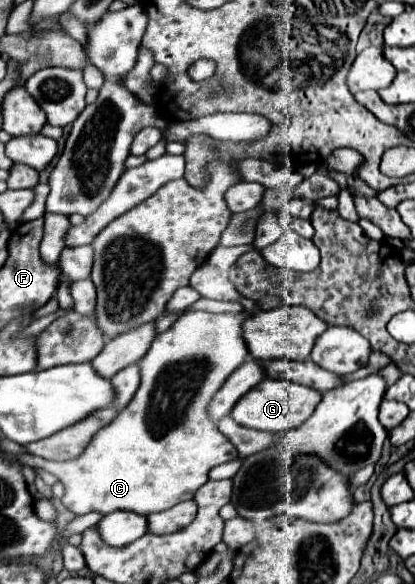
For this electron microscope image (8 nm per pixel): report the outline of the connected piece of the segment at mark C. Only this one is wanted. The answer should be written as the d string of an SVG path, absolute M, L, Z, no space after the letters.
M187 312L187 314L181 314L181 316L177 318L177 322L175 322L169 330L165 330L163 334L157 334L157 336L155 336L151 348L149 348L147 354L141 358L141 362L139 362L139 368L141 368L141 386L139 386L137 394L133 396L131 404L129 404L127 408L123 408L111 424L103 426L103 428L93 436L93 440L89 442L89 446L85 448L85 452L83 452L81 456L77 456L77 458L73 458L73 460L67 460L67 462L50 462L31 454L18 454L16 457L25 465L42 468L54 474L64 486L64 495L61 498L62 504L67 506L71 512L75 512L75 514L87 514L87 512L109 514L109 512L113 512L113 510L129 510L129 512L137 512L137 514L147 516L147 514L153 514L153 512L163 512L163 510L167 510L167 508L173 508L173 506L179 504L179 502L193 500L195 492L209 480L207 474L209 474L209 470L211 470L213 466L219 466L219 464L223 464L223 462L231 462L231 460L239 458L237 448L233 448L233 444L219 432L217 424L215 424L213 420L209 420L209 416L207 416L207 406L209 406L209 400L213 398L213 394L217 392L217 388L221 388L223 380L225 380L225 378L245 360L245 356L249 354L243 338L241 338L241 322L245 320L245 316L247 316L247 312L241 312L241 314L209 314L209 312Z

